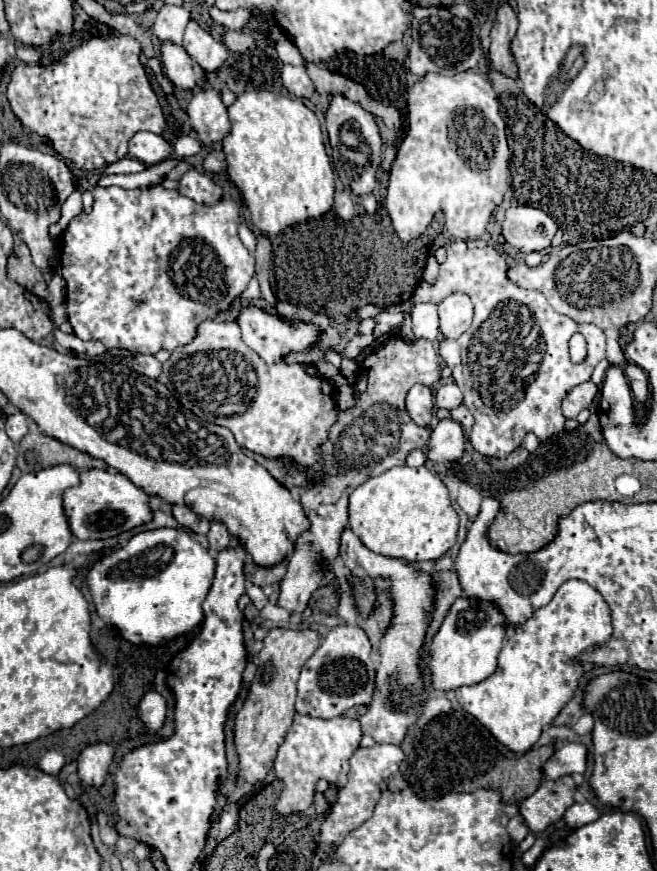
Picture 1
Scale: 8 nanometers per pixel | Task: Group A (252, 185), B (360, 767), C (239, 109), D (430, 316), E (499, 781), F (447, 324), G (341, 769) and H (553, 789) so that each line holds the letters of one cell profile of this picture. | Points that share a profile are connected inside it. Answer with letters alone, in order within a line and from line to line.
A C
B
D
E
F
G
H

